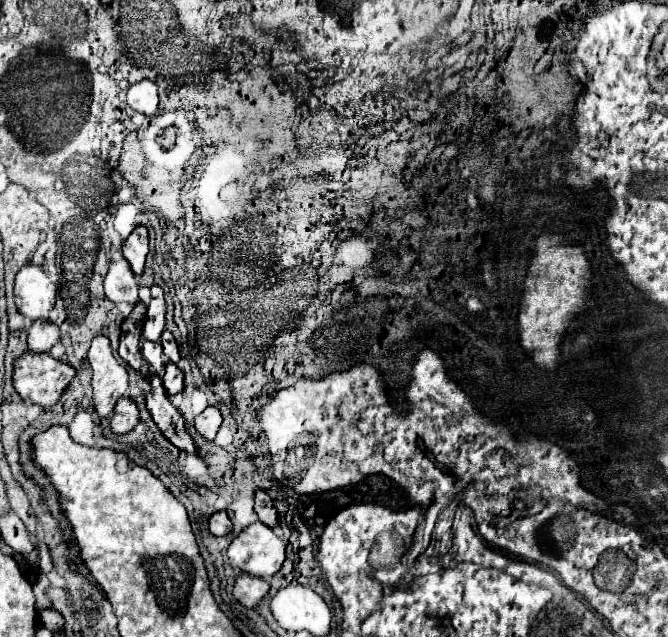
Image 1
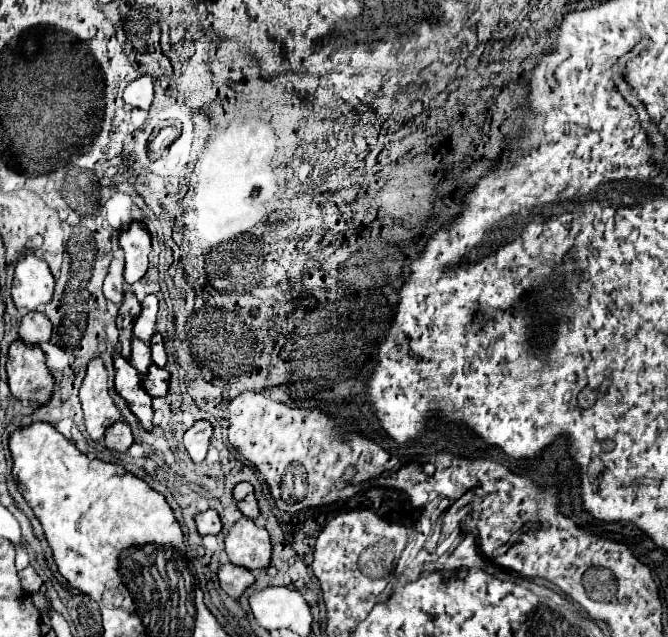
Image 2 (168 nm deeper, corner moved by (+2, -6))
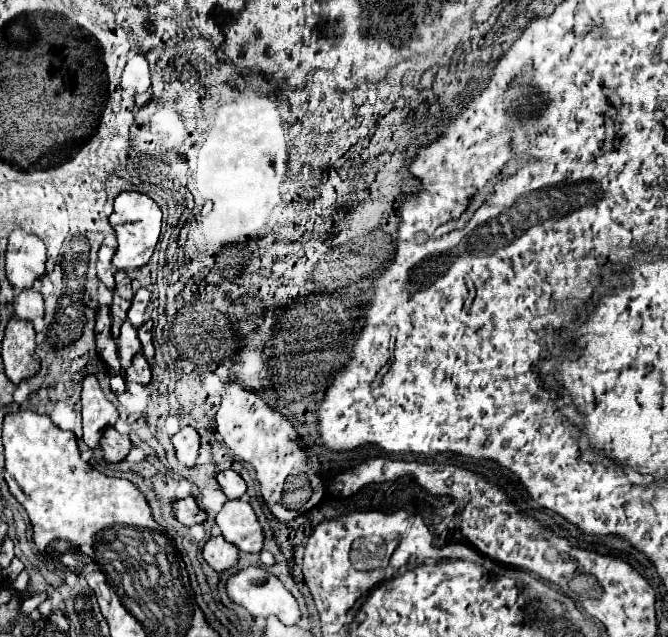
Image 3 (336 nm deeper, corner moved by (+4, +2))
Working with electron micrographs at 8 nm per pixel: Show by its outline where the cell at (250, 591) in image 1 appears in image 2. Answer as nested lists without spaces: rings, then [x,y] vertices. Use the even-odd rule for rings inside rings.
[[[229,561],[217,567],[217,577],[221,589],[231,597],[239,597],[255,581],[249,569],[241,569],[241,565],[233,565]]]

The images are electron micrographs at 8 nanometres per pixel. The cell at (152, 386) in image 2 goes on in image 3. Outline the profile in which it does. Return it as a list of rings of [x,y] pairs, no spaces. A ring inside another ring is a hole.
[[[137,353],[131,367],[125,369],[125,379],[133,383],[141,383],[141,385],[147,385],[151,381],[151,365],[143,357],[143,353]]]

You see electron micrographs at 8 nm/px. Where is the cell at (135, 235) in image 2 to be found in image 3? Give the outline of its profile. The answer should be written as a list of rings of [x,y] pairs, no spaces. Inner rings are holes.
[[[133,191],[121,193],[115,199],[115,207],[113,207],[113,213],[109,217],[109,223],[115,229],[117,243],[119,243],[117,253],[113,257],[113,265],[117,269],[143,267],[151,259],[153,249],[155,249],[157,239],[159,239],[159,233],[161,233],[161,209],[159,209],[159,205],[151,197],[141,195],[141,193],[133,193]]]

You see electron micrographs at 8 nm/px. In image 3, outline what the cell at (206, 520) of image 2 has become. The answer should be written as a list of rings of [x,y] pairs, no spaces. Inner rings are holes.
[[[185,497],[185,499],[181,499],[181,501],[175,503],[175,517],[183,525],[191,527],[195,523],[203,523],[207,519],[207,513],[197,505],[195,497]]]

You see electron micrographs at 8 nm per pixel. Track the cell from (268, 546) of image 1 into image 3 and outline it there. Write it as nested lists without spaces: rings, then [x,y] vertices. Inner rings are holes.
[[[245,499],[227,501],[217,515],[217,525],[225,541],[233,543],[245,553],[259,553],[263,549],[263,529],[253,507]]]

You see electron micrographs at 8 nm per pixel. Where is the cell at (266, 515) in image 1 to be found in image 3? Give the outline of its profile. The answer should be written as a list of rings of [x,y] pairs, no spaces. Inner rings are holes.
[[[231,469],[217,473],[217,481],[219,481],[223,493],[227,495],[227,499],[241,499],[247,493],[247,485],[241,479],[241,475]]]

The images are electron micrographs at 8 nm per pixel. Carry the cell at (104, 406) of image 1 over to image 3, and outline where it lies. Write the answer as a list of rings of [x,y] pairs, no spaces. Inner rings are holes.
[[[87,375],[83,379],[81,405],[83,405],[83,441],[93,449],[99,445],[103,431],[115,425],[115,421],[119,419],[119,411],[105,397],[95,375]]]

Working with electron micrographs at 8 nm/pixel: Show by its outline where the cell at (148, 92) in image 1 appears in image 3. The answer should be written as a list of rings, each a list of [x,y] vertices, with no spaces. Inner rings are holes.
[[[133,55],[127,61],[123,79],[121,79],[121,87],[131,89],[133,93],[145,93],[151,87],[149,67],[147,67],[147,59],[143,55]]]

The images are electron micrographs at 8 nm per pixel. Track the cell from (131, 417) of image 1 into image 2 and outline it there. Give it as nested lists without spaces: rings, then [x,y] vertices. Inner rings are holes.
[[[117,421],[115,425],[111,425],[105,433],[105,445],[111,451],[125,453],[133,445],[133,435],[131,435],[129,425],[125,421]]]

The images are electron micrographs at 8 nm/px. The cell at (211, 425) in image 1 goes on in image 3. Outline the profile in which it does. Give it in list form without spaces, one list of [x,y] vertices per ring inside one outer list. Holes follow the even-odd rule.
[[[183,427],[181,431],[177,431],[173,435],[173,445],[177,449],[177,459],[187,465],[187,467],[193,467],[195,461],[197,461],[197,455],[199,455],[199,433],[193,429],[193,427]]]

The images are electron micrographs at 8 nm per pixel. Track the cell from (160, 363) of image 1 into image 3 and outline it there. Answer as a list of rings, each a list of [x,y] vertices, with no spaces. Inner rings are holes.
[[[125,321],[121,325],[121,333],[117,337],[117,349],[119,349],[119,361],[123,365],[123,369],[127,369],[133,361],[133,357],[141,351],[141,345],[139,345],[139,337],[137,337],[137,329]]]

